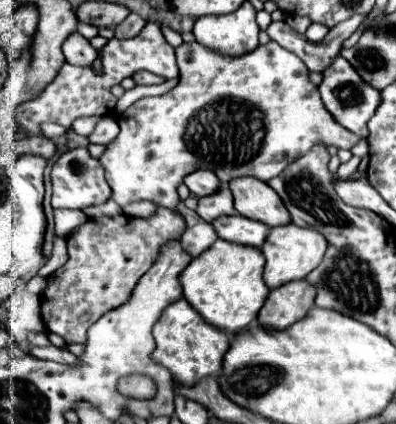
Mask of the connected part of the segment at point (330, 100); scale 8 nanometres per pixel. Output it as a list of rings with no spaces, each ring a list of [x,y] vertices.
[[[336,57],[334,63],[324,71],[324,81],[320,85],[320,95],[324,101],[324,107],[332,113],[332,117],[346,127],[348,131],[356,133],[358,137],[366,139],[368,137],[368,127],[366,123],[370,121],[370,117],[374,115],[378,103],[380,103],[380,91],[370,87],[368,83],[362,81],[362,77],[358,77],[358,73],[350,67],[350,63],[344,57]]]

